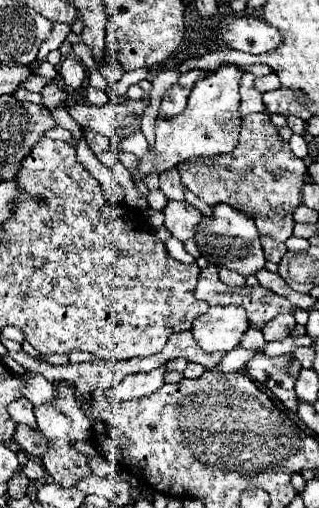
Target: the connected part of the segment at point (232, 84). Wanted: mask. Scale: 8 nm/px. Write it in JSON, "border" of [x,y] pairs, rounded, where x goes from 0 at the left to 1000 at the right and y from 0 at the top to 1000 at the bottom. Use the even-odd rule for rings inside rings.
{"border":[[[693,126],[680,138],[649,142],[592,185],[580,217],[536,240],[492,232],[486,287],[467,291],[467,307],[436,315],[429,350],[455,350],[467,339],[517,339],[574,315],[611,307],[674,307],[724,299],[749,276],[755,224],[749,224],[749,165],[768,142],[737,126]]]}

